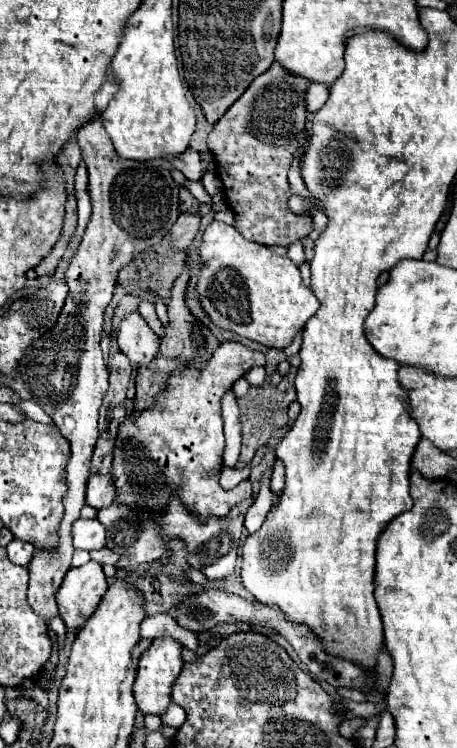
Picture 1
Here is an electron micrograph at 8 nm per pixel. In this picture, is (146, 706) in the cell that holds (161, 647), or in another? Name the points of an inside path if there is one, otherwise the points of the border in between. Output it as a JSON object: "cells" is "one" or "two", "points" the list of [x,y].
{"cells":"one","points":[[152,686]]}

